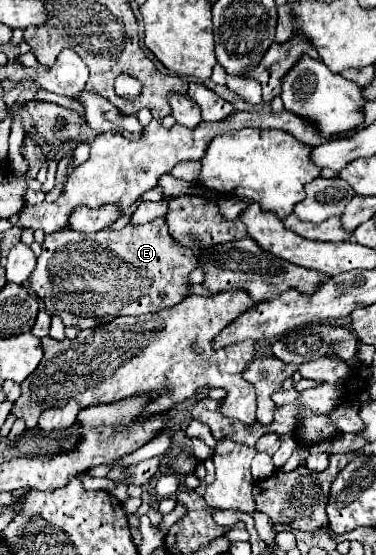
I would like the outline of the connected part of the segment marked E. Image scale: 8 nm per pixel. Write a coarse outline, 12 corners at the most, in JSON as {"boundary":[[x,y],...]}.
{"boundary":[[164,217],[44,237],[30,287],[90,329],[180,303],[198,267]]}

